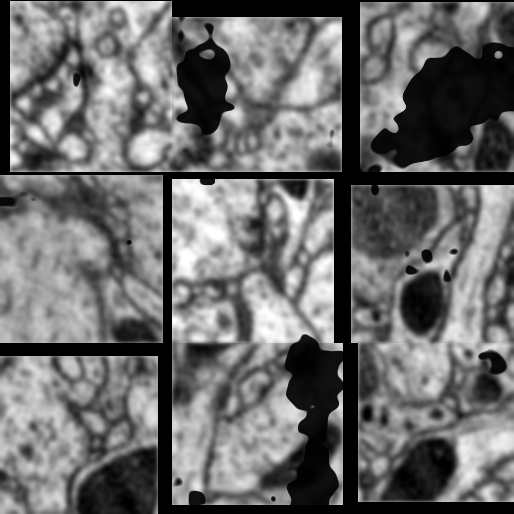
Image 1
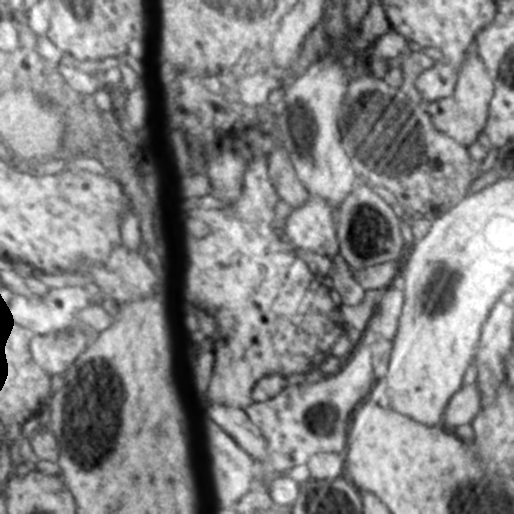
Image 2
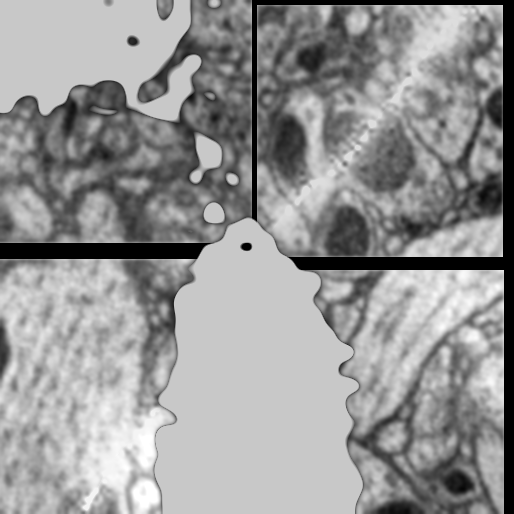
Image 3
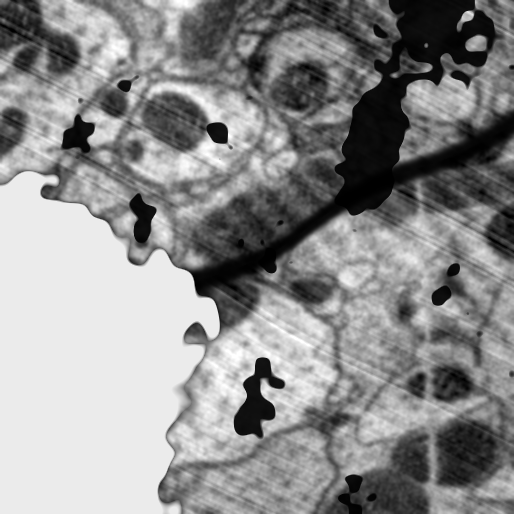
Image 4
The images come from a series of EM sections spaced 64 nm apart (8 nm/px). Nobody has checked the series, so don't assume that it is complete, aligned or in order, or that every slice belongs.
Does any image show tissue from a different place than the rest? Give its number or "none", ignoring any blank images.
4

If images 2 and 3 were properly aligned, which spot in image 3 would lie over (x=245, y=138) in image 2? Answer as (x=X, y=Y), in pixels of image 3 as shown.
(x=240, y=115)

